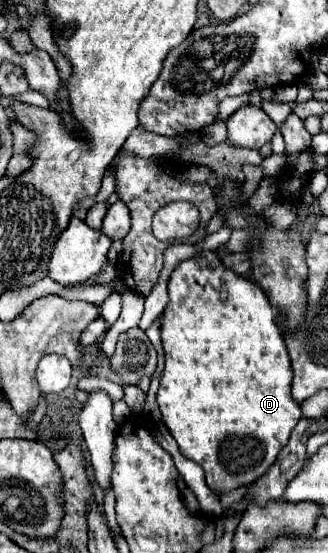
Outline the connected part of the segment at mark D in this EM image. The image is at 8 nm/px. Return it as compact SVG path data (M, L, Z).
M204 251L200 255L196 255L194 259L188 259L184 263L180 263L170 277L168 283L168 295L170 295L170 303L162 315L162 347L166 353L166 367L160 379L160 389L158 389L158 405L160 405L160 413L162 413L162 421L168 427L170 435L176 439L180 453L188 459L192 459L194 463L200 463L204 473L206 473L206 483L212 491L226 493L226 491L234 491L242 485L250 485L254 483L258 477L262 477L268 467L276 461L278 451L288 443L292 429L296 427L296 423L302 417L300 405L294 401L290 387L292 387L292 367L290 367L290 357L288 357L288 349L284 343L284 337L280 335L280 329L274 323L274 309L266 297L266 293L252 281L246 281L244 277L232 273L228 267L222 265L222 261L212 253L212 251Z

